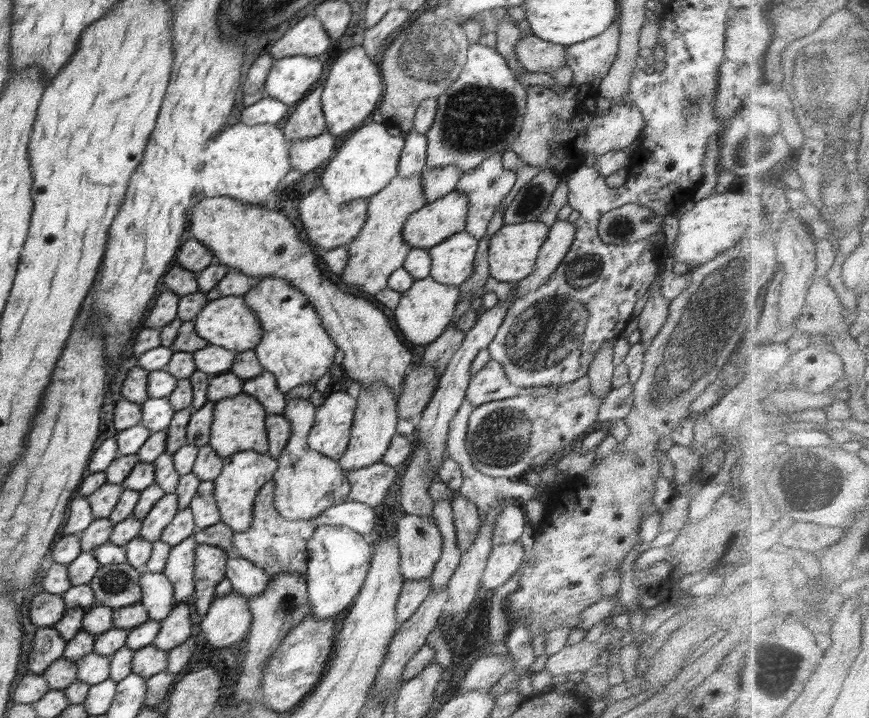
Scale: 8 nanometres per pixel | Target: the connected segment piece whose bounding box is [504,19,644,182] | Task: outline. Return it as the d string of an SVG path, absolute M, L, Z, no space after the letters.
M619 22L613 23L598 36L566 47L567 65L572 69L572 84L562 94L544 85L526 86L527 103L520 133L504 151L520 156L524 165L551 171L566 182L566 178L585 164L588 154L596 157L611 151L627 151L641 137L644 120L638 107L615 105L612 112L598 114L595 99L599 83L607 75L619 47Z

